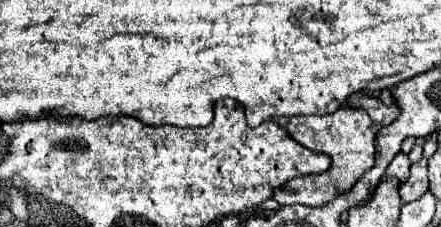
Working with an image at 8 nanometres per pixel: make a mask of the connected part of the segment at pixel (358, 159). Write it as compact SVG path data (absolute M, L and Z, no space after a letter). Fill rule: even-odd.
M340 107L330 115L296 115L288 123L288 133L306 149L326 153L330 157L330 169L320 175L306 175L302 179L290 179L286 187L274 191L274 201L280 205L308 205L308 207L322 207L334 201L338 195L344 195L354 187L354 183L374 165L374 141L380 125L374 123L366 111L354 107Z

